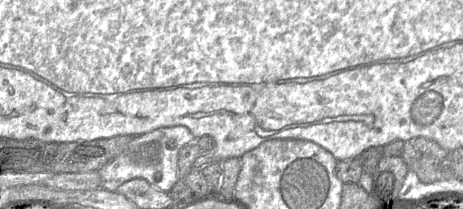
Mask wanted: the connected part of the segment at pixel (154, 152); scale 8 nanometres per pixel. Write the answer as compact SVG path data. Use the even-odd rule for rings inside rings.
M184 126L161 127L142 135L134 136L126 149L98 170L101 187L116 191L131 179L144 179L157 189L168 193L178 180L177 162L182 147L195 141L194 135Z

